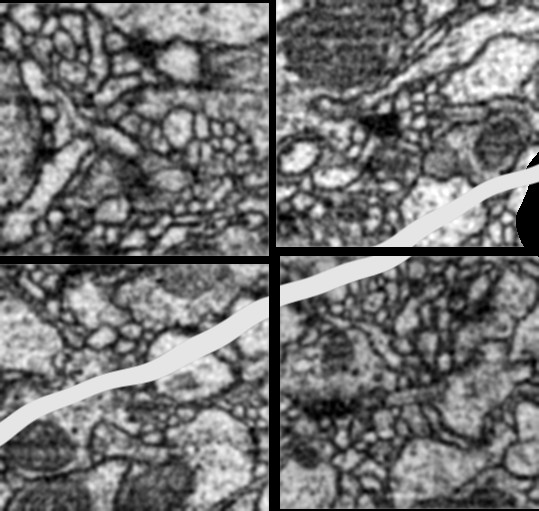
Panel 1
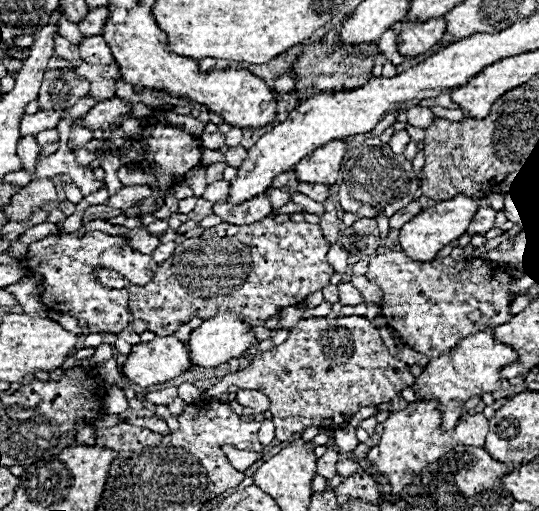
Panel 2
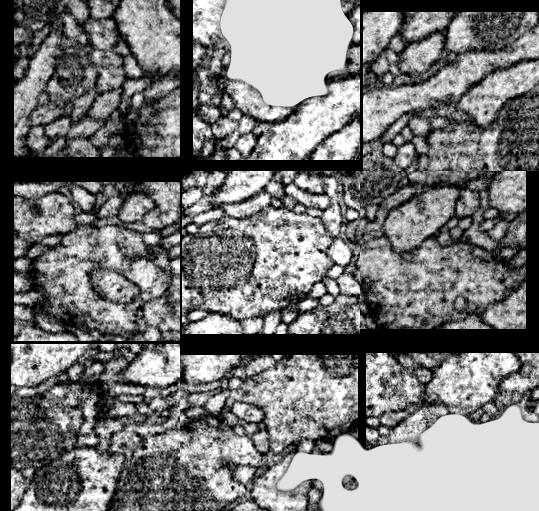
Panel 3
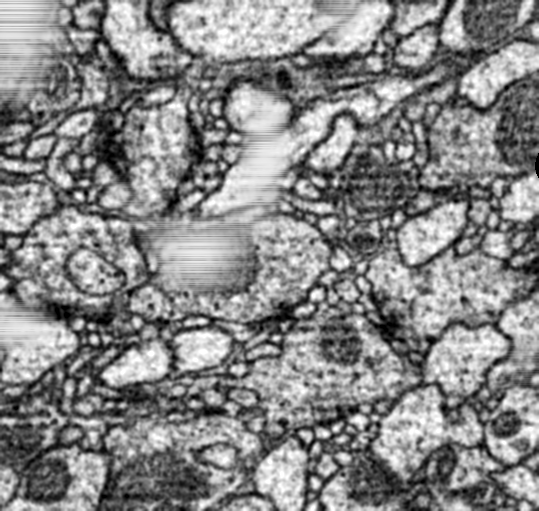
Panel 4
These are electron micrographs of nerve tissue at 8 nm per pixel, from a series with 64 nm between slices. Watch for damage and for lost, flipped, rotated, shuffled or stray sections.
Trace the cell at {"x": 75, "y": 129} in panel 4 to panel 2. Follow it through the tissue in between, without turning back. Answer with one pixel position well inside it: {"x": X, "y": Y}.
{"x": 102, "y": 117}

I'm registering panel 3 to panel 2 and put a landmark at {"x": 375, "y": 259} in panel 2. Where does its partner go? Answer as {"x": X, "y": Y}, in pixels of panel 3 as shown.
{"x": 361, "y": 247}

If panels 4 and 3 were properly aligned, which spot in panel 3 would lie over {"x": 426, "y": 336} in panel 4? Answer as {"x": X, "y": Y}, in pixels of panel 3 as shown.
{"x": 412, "y": 324}

